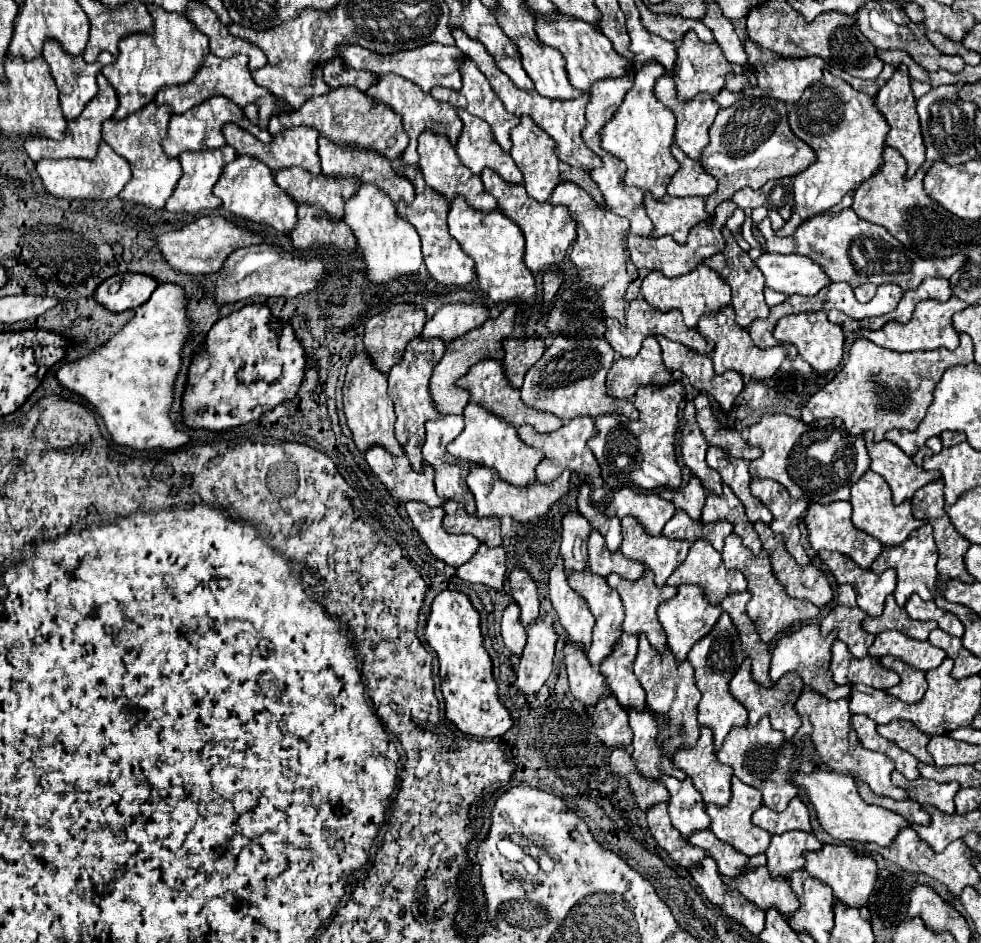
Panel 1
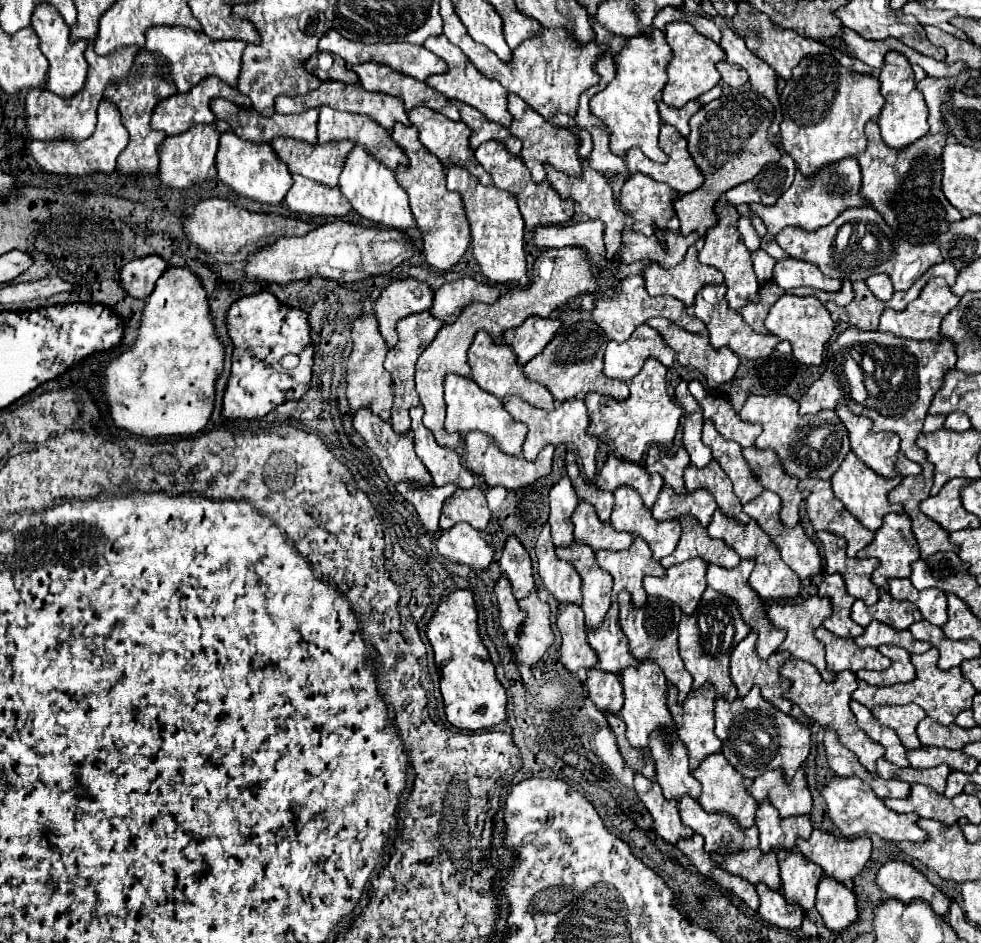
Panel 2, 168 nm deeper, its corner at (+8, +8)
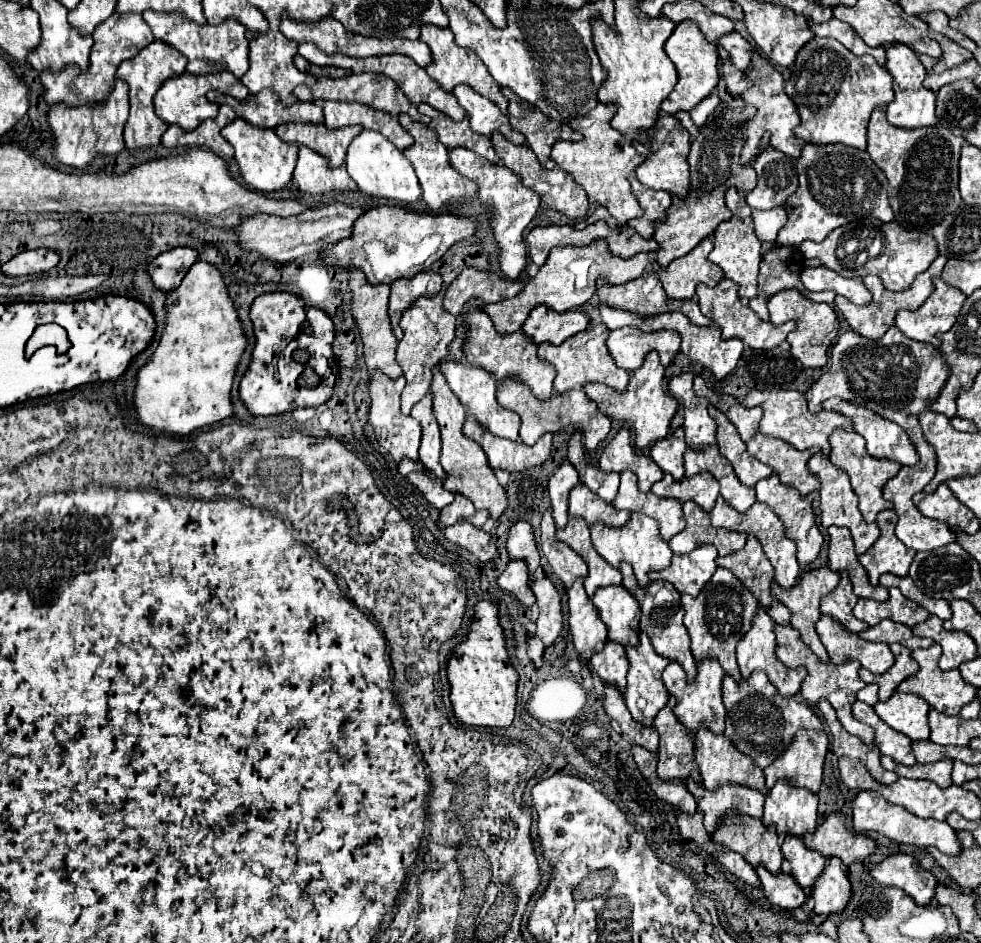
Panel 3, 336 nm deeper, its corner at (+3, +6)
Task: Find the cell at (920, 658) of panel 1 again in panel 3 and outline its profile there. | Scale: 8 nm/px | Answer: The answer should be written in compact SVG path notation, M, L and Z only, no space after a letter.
M882 620L880 624L864 630L862 634L858 634L860 638L868 640L868 642L884 642L884 644L902 644L908 650L914 648L930 648L934 642L930 638L918 638L912 634L912 630L904 624L896 624L892 620Z

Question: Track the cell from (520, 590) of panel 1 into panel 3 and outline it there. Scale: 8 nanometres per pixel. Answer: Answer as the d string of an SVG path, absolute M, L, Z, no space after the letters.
M524 520L516 522L510 528L510 536L508 536L508 554L512 560L522 560L528 566L530 572L530 580L534 580L534 572L540 566L540 556L536 550L536 542L534 542L534 534L532 534L532 526Z

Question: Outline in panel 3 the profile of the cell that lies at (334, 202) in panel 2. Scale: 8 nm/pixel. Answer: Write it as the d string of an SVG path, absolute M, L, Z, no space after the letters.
M300 148L300 156L294 170L294 182L298 184L298 190L306 194L356 190L356 182L346 174L344 166L330 170L322 156L306 148Z

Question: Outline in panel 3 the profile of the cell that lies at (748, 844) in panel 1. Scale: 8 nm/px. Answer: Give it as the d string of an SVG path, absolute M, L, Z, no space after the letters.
M698 730L694 744L696 744L696 766L700 770L706 790L712 792L724 784L738 784L738 786L754 788L754 790L762 792L764 796L768 796L768 790L764 786L764 772L758 770L758 766L754 766L754 762L750 762L750 758L742 756L742 752L734 750L734 746L728 742L728 738L714 736L708 730Z

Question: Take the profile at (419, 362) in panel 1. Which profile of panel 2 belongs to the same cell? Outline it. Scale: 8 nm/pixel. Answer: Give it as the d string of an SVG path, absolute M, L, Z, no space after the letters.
M419 312L419 314L411 314L405 316L397 322L397 334L399 334L399 342L397 346L393 346L387 352L387 360L385 360L385 368L391 372L393 382L395 382L395 400L393 400L393 410L391 410L391 424L395 428L395 432L405 434L411 428L411 418L409 418L409 408L419 404L417 392L415 392L415 362L419 358L419 354L431 344L431 340L435 338L435 334L439 332L443 324L431 316L431 312Z

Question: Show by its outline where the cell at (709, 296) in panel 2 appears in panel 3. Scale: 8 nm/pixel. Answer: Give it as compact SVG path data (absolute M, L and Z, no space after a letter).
M724 278L718 286L710 288L706 284L698 286L696 290L696 296L698 296L698 304L700 304L700 310L704 316L708 316L714 324L720 326L722 330L722 338L724 340L730 340L730 338L738 338L742 340L746 346L750 346L752 350L758 350L758 352L766 352L766 350L772 350L776 348L780 342L786 340L786 334L790 330L794 330L794 322L786 322L782 326L774 326L772 322L762 322L750 308L748 304L740 302L738 298L738 284Z

